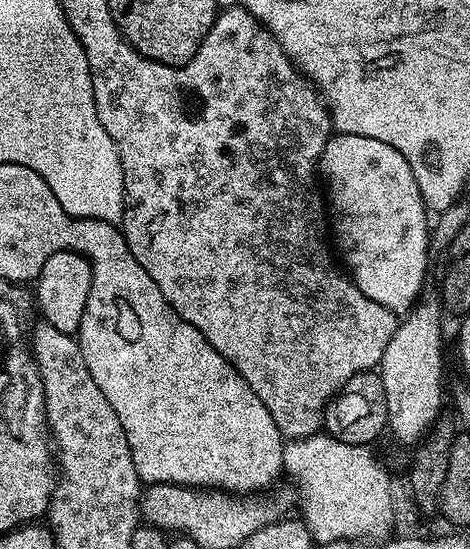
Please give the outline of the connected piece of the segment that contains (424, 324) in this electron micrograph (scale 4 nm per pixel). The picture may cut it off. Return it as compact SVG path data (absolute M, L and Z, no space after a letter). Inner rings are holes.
M421 298L398 324L391 342L384 349L378 374L387 396L387 430L404 445L415 446L441 414L444 389L444 353L442 351L441 300Z

